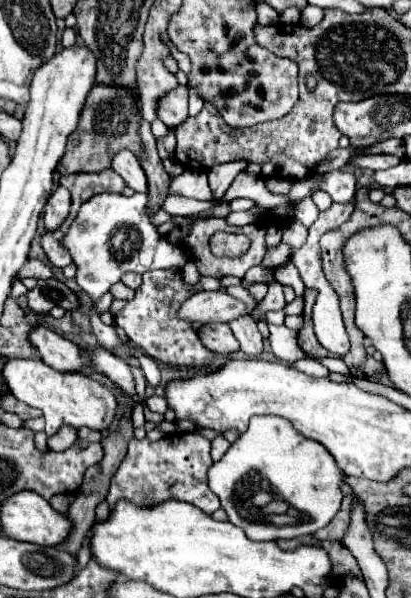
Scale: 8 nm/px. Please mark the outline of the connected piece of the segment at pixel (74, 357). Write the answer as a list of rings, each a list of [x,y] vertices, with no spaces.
[[[34,327],[28,335],[30,343],[40,353],[40,359],[58,371],[80,371],[84,361],[80,357],[80,347],[66,337],[58,335],[48,327]]]

